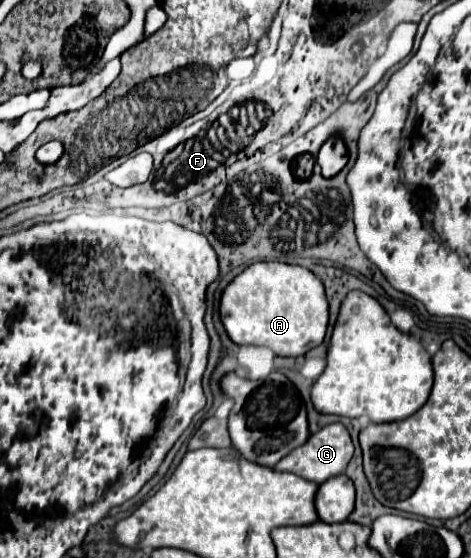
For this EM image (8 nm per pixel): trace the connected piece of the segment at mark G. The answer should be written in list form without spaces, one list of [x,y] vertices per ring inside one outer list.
[[[331,423],[331,425],[323,427],[321,431],[313,433],[303,447],[299,447],[299,449],[291,451],[287,457],[283,457],[275,465],[275,469],[279,469],[279,471],[291,471],[291,473],[295,473],[299,477],[305,477],[309,481],[323,483],[323,481],[327,481],[327,479],[331,479],[335,475],[345,473],[351,457],[353,457],[353,443],[351,443],[349,431],[345,429],[343,423]]]

